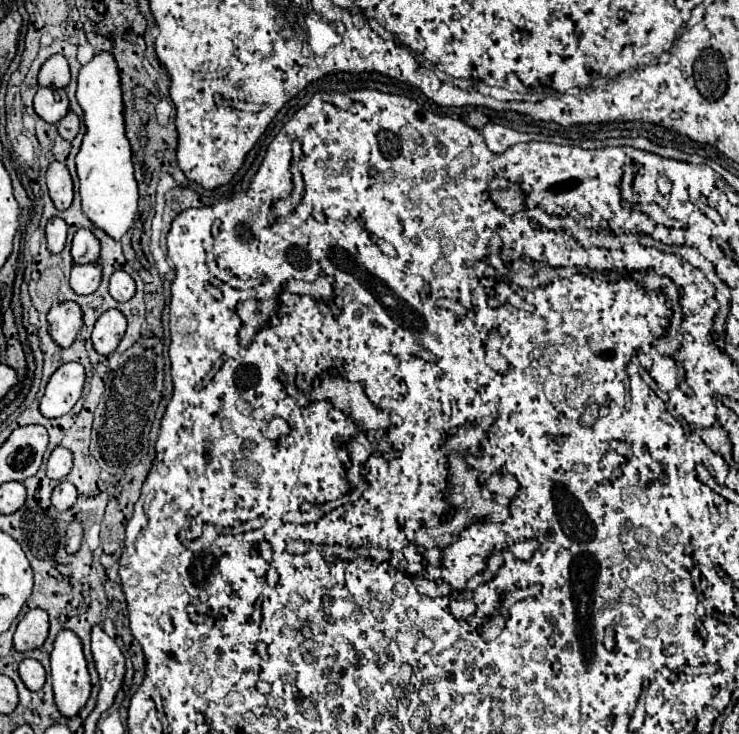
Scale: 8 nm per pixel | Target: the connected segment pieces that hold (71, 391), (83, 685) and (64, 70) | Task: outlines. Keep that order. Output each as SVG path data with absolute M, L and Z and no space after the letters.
M64 363L48 381L40 401L40 413L48 419L66 415L82 395L84 367L80 363Z
M62 629L58 633L58 637L54 639L54 649L50 653L50 667L52 667L50 675L52 675L54 697L56 697L56 705L62 713L62 717L76 717L78 711L86 705L92 685L90 685L90 673L86 667L86 659L82 653L82 643L74 631Z
M52 55L38 73L40 87L66 87L70 83L68 61L62 55Z

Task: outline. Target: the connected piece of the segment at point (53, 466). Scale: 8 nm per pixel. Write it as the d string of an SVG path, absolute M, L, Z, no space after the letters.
M56 447L50 457L48 457L48 467L46 467L46 475L54 481L60 481L62 477L68 475L68 471L72 469L72 453L64 447Z

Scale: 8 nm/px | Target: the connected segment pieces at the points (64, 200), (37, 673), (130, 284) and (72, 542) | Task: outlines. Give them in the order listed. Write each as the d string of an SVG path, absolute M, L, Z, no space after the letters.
M52 163L46 171L46 183L52 197L52 203L58 211L64 211L72 205L72 177L64 163Z
M24 659L20 663L20 667L18 667L18 673L20 673L20 679L24 681L24 685L30 691L42 689L44 679L46 679L46 671L44 671L44 667L36 659Z
M114 271L110 277L108 289L110 289L110 295L122 303L122 301L128 301L134 297L136 285L134 285L134 279L126 271Z
M72 521L66 529L66 551L76 553L80 549L80 543L82 543L82 525Z

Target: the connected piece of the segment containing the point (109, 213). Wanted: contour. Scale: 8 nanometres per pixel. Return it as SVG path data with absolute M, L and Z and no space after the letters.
M100 53L80 69L76 99L84 111L86 125L86 135L76 155L82 211L94 223L94 227L120 241L120 237L132 227L136 219L138 185L134 179L130 143L124 135L122 89L112 53Z

